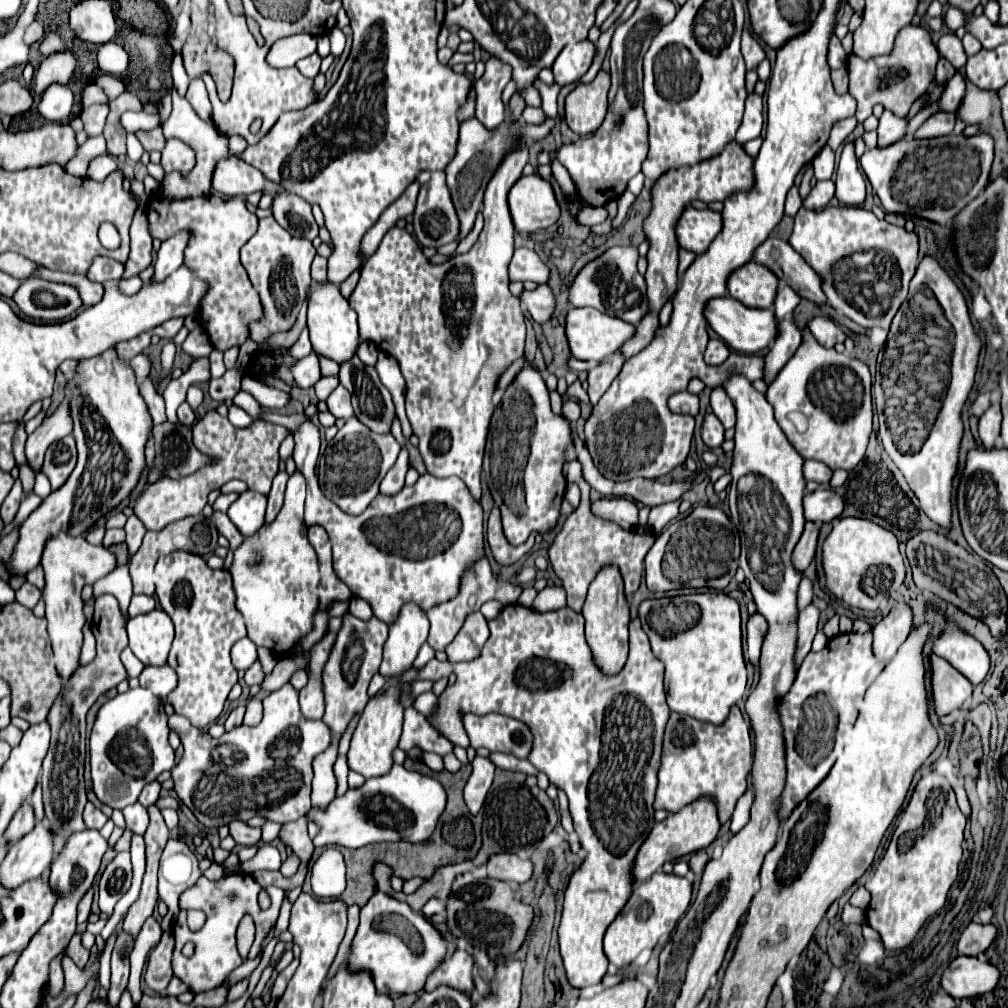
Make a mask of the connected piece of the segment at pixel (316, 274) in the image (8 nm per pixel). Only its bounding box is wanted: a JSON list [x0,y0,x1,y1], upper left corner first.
[312,255,326,281]

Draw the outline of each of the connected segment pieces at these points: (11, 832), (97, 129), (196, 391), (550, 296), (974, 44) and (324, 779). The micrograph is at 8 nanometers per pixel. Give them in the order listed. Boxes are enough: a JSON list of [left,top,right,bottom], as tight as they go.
[[4,803,34,845],[82,105,108,137],[186,385,204,409],[520,285,556,325],[961,34,982,56],[312,743,338,809]]

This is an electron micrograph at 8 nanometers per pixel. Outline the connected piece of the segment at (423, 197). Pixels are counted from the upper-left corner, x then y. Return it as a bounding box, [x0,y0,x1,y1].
[414,171,460,247]

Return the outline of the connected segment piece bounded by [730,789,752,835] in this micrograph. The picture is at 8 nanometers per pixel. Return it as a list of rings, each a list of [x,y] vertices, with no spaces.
[[[748,789],[744,793],[744,797],[740,797],[740,801],[736,803],[736,809],[732,813],[732,819],[730,819],[730,831],[736,835],[746,823],[748,823],[748,817],[750,817],[750,805],[752,805],[752,789]]]

